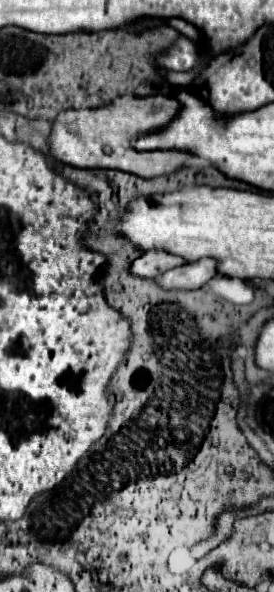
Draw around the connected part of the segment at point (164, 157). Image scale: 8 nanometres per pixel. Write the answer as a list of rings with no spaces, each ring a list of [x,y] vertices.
[[[156,94],[156,96],[146,96],[146,98],[122,96],[100,108],[66,110],[64,120],[52,120],[48,148],[56,160],[76,166],[76,168],[114,168],[114,170],[130,172],[142,178],[170,174],[178,170],[190,154],[178,152],[178,150],[138,152],[132,148],[130,142],[140,132],[152,132],[152,130],[166,126],[166,122],[174,118],[178,108],[180,104],[176,98]]]

